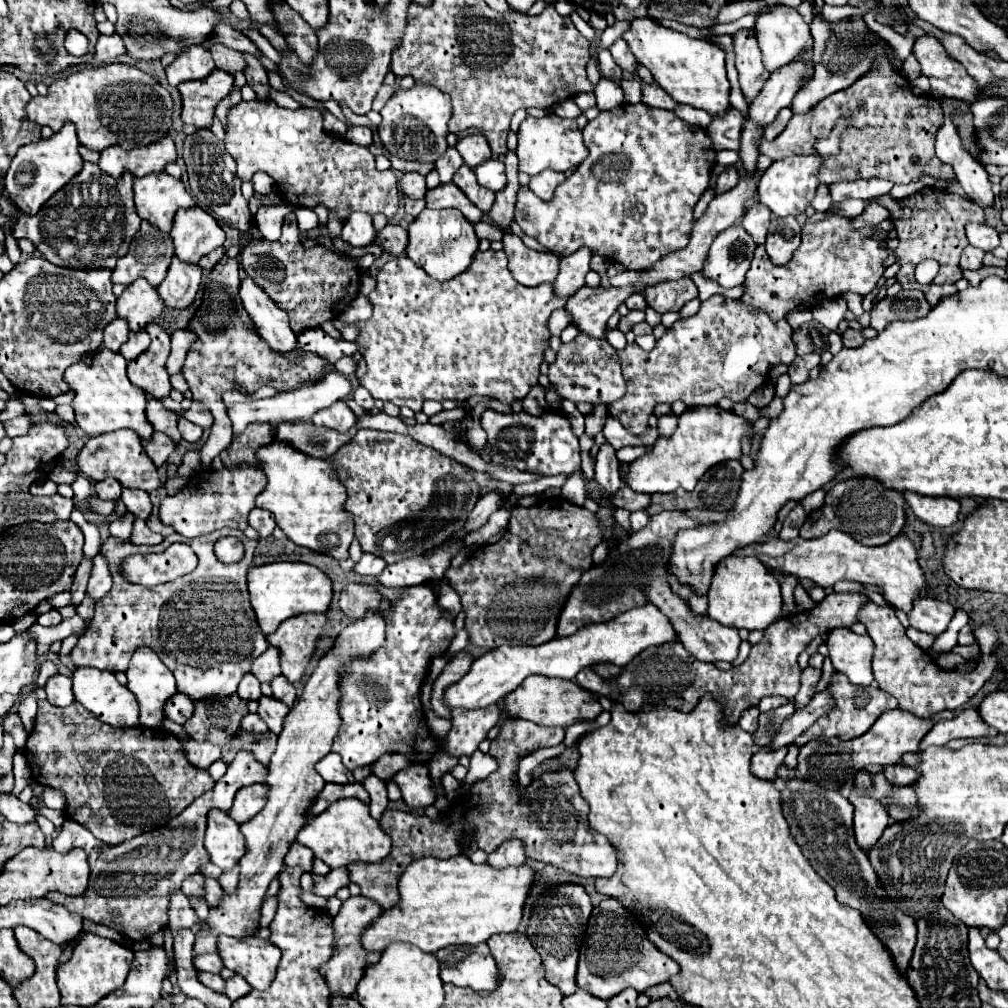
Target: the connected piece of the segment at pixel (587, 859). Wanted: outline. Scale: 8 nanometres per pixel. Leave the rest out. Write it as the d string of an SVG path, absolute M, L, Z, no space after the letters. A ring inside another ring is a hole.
M505 719L501 723L499 735L491 741L489 755L497 761L497 771L493 771L487 779L471 785L469 795L461 797L453 809L443 813L439 819L431 819L427 815L415 815L409 811L399 811L387 807L381 825L391 833L393 849L379 863L355 863L349 865L349 877L353 883L361 887L361 895L371 897L383 909L393 909L399 905L399 889L397 881L413 859L421 857L455 857L463 853L461 843L465 839L477 843L485 853L493 853L499 843L511 837L519 837L525 841L527 857L553 863L569 873L581 877L611 877L617 869L617 853L609 839L601 833L595 833L587 825L587 803L579 797L579 787L575 785L573 773L569 767L561 767L557 771L541 773L531 781L527 791L521 795L521 785L515 779L519 763L523 757L531 755L537 749L553 747L563 743L565 729L563 727L541 727L523 719Z

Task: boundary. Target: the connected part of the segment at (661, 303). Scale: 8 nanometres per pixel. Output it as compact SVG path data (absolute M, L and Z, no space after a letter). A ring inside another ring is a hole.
M687 277L677 279L677 281L663 281L659 285L649 285L645 289L647 305L659 313L679 311L687 301L695 297L697 297L697 287Z

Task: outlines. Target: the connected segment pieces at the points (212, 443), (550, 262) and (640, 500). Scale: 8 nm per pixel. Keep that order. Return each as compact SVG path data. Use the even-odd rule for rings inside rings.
M223 257L205 279L203 301L195 315L191 317L187 329L197 337L191 343L191 349L185 359L183 377L187 377L193 399L199 399L211 411L214 423L208 439L200 447L201 463L210 469L213 459L227 449L233 441L231 421L227 408L222 400L225 391L233 391L235 387L243 387L247 395L253 395L259 387L271 385L277 391L289 391L291 383L307 383L315 381L325 373L327 363L317 353L293 351L293 353L277 353L271 351L267 341L257 333L253 323L245 325L245 307L239 297L239 263L237 259Z
M503 235L503 251L509 259L509 271L521 285L535 287L539 283L553 283L559 273L559 259L555 253L539 253L529 249L517 235Z
M621 487L617 493L613 493L613 497L609 501L615 507L623 507L627 511L639 511L639 509L645 509L649 505L649 495L635 493L629 487Z

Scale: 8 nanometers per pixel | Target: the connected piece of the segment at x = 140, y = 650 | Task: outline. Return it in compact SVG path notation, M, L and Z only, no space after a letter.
M137 647L127 669L127 687L139 703L139 723L157 727L163 719L163 703L177 693L173 673L149 647Z

